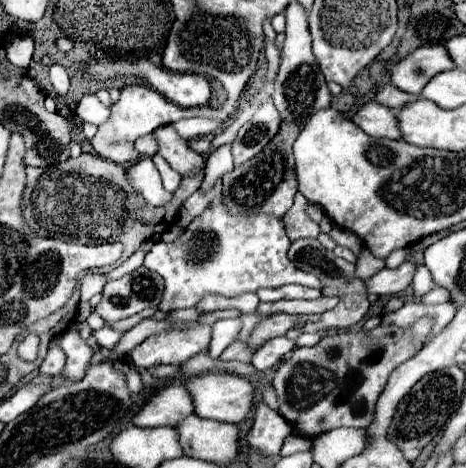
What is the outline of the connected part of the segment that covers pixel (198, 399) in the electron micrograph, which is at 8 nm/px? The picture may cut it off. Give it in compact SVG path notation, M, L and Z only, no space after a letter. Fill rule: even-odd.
M202 373L202 375L186 379L184 387L192 397L194 413L200 417L208 417L214 421L224 421L224 423L240 423L246 419L252 407L254 387L250 385L248 379L238 377L234 373Z

